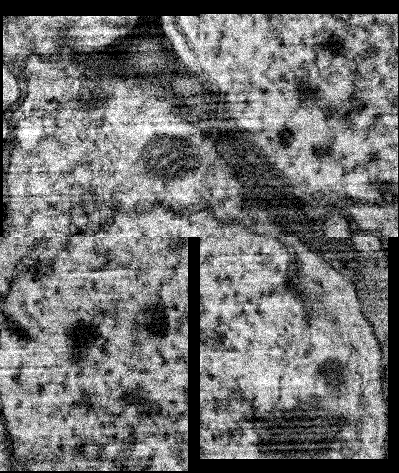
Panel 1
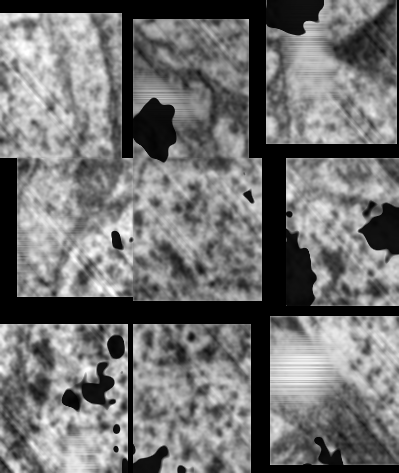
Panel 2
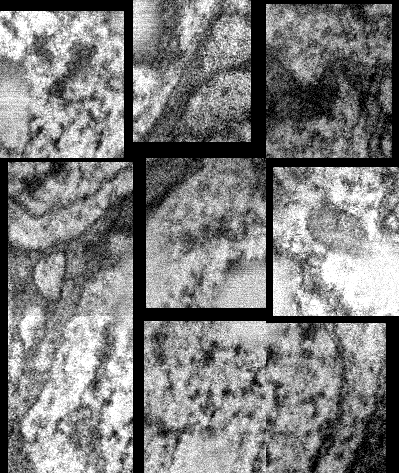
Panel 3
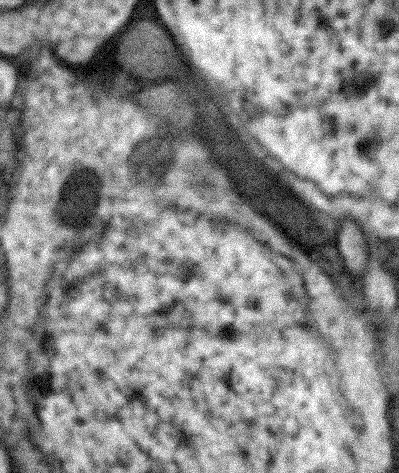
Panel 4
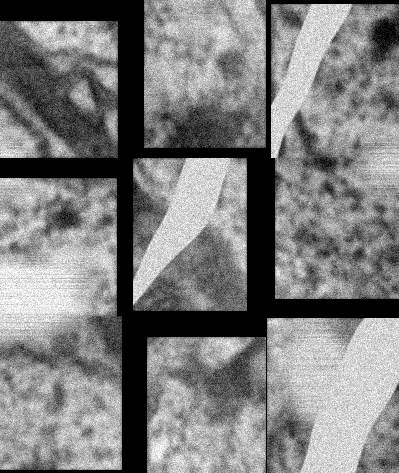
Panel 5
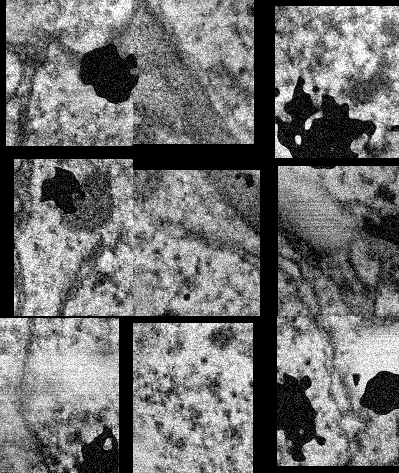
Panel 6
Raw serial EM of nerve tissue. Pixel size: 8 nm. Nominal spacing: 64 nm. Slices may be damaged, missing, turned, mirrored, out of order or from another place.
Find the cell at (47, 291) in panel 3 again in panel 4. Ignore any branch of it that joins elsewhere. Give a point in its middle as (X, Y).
(352, 246)

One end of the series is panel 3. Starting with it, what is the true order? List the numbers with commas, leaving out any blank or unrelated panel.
3, 6, 4, 2, 5, 1

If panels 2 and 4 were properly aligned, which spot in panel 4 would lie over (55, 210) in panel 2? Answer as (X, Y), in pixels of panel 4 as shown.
(39, 229)

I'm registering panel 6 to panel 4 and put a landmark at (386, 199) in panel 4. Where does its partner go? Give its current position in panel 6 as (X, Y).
(398, 206)

